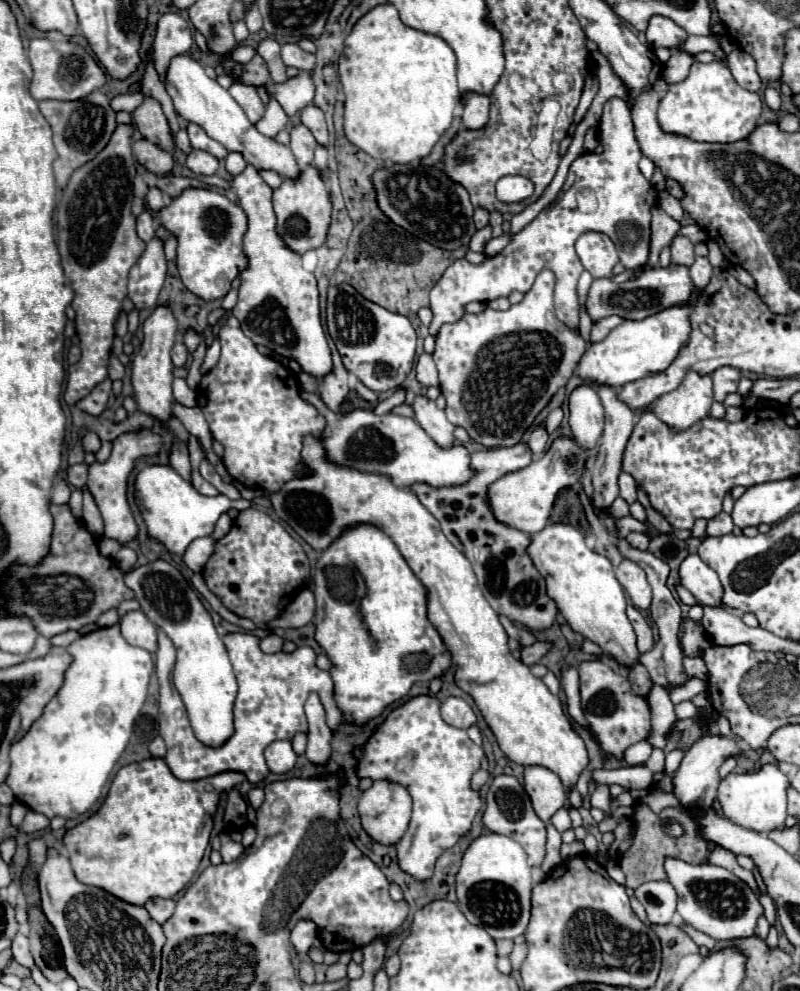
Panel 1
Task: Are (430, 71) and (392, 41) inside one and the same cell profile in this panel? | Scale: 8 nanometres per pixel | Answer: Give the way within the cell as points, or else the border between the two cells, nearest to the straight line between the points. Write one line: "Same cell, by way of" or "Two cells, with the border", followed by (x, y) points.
Same cell, by way of (429, 67), (422, 58)

